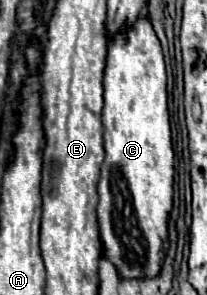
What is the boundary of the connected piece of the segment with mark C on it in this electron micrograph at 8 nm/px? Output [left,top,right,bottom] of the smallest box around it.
[98,19,174,279]

